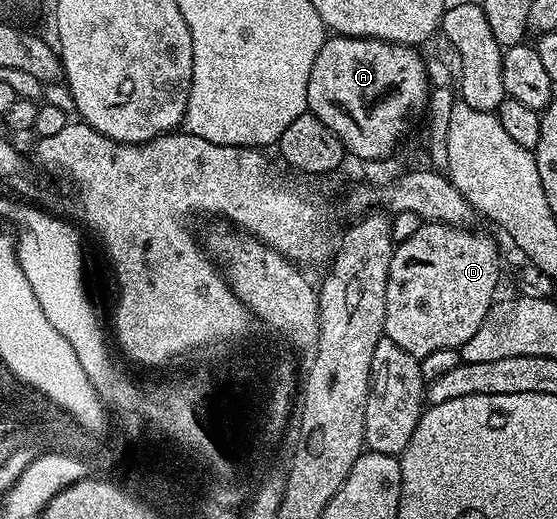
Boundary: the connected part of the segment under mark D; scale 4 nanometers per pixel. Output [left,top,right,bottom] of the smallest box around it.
[384,222,498,361]

